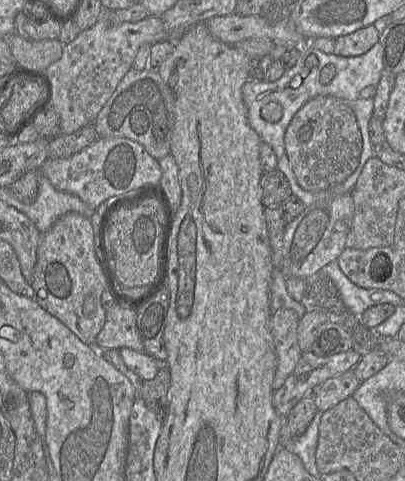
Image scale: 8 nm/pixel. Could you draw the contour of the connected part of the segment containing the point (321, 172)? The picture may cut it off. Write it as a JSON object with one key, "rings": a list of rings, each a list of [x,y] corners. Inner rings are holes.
{"rings":[[[317,96],[305,103],[292,118],[284,136],[285,154],[299,186],[306,191],[327,191],[342,195],[341,190],[328,190],[342,185],[359,166],[363,148],[362,137],[352,109],[341,99]]]}

